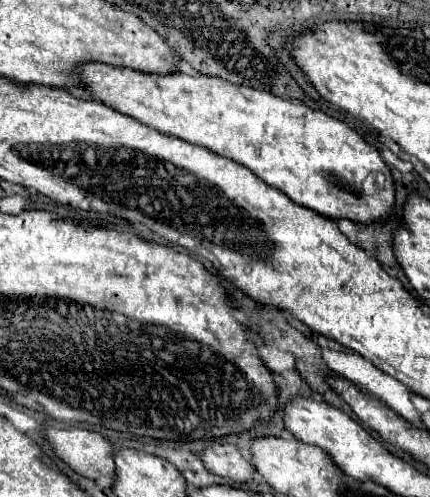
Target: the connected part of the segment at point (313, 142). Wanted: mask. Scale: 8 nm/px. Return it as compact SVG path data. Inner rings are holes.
M101 63L83 65L79 77L85 83L91 99L105 103L117 109L119 113L135 117L137 121L151 125L167 135L179 137L193 145L207 147L217 155L229 157L245 165L267 185L283 191L297 205L317 211L323 217L351 219L369 225L369 223L385 223L395 211L395 183L391 177L391 169L381 159L377 147L367 143L355 129L351 129L339 119L333 119L331 115L325 115L323 111L315 111L305 105L293 105L287 99L251 87L233 85L219 77L203 77L203 75L191 77L187 73L151 75L151 73L135 73L135 69L121 69ZM371 173L379 173L383 177L383 183L375 193L365 193L363 181Z

